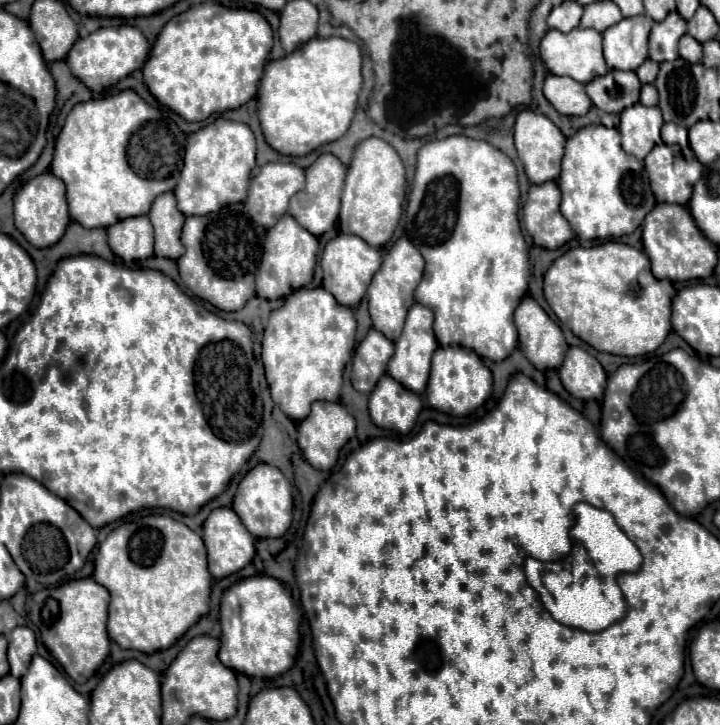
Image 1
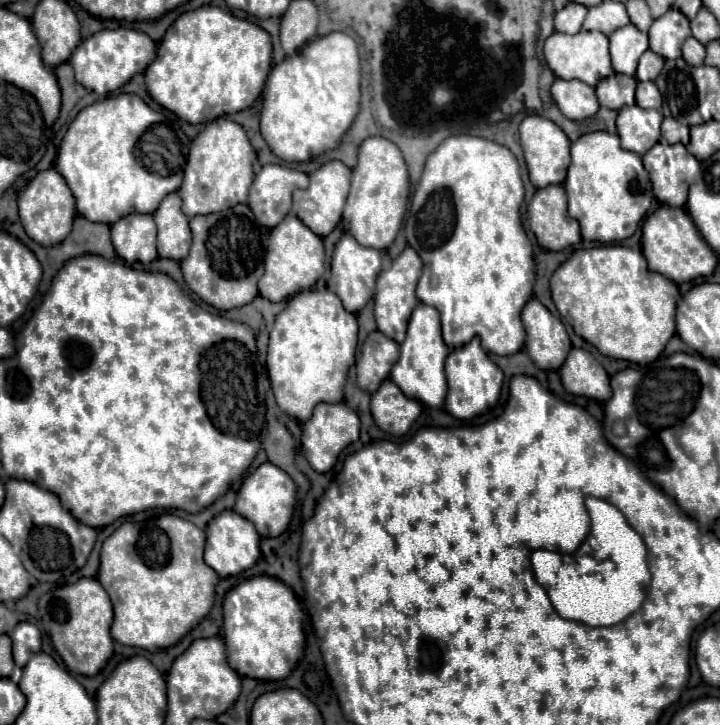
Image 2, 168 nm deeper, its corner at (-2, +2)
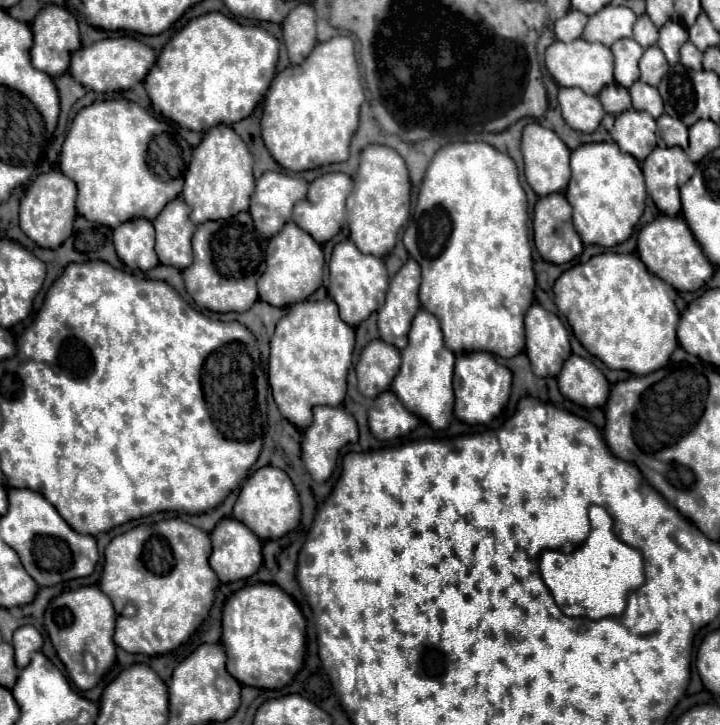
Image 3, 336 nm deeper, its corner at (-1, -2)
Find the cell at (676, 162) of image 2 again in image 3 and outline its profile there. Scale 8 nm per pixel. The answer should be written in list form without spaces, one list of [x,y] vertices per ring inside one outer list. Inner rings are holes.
[[[679,146],[655,148],[643,162],[647,192],[667,216],[681,214],[679,188],[693,176],[695,164]]]

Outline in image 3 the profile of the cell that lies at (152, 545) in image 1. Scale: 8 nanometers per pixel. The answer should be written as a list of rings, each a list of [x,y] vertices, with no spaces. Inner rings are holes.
[[[179,518],[157,524],[141,524],[115,536],[105,548],[105,564],[99,588],[111,598],[117,612],[115,644],[133,654],[167,654],[179,648],[207,618],[215,602],[219,580],[209,568],[209,534]],[[127,604],[135,606],[133,616],[123,616]]]

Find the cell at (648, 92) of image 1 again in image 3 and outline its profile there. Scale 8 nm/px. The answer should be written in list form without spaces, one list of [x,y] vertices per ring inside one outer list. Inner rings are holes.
[[[637,80],[629,88],[629,94],[631,94],[635,110],[645,110],[645,112],[649,112],[655,118],[659,118],[663,114],[663,100],[661,100],[657,88],[653,88],[653,86],[643,84],[643,82]]]

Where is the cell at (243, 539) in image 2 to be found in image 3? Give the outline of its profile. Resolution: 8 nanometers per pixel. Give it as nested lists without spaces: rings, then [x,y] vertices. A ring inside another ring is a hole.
[[[233,516],[223,518],[211,532],[211,556],[209,556],[209,564],[215,570],[217,578],[221,582],[235,582],[235,580],[243,580],[253,576],[259,566],[263,564],[263,556],[261,556],[261,540],[239,520],[235,520]]]

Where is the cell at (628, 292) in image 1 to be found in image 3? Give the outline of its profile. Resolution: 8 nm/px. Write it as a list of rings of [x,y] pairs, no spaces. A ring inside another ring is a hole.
[[[605,252],[593,256],[585,264],[575,264],[569,270],[565,270],[553,284],[559,314],[567,318],[577,340],[607,368],[627,370],[637,376],[663,368],[673,350],[677,348],[675,330],[679,322],[679,312],[667,288],[669,286],[663,280],[647,272],[645,264],[639,260],[637,254],[617,254],[617,252]]]

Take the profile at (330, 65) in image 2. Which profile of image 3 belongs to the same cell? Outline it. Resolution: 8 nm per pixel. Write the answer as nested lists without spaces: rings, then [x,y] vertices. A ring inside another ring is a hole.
[[[335,36],[317,44],[303,64],[287,66],[275,76],[263,102],[263,142],[271,156],[293,172],[345,162],[363,100],[355,44],[349,36]]]

